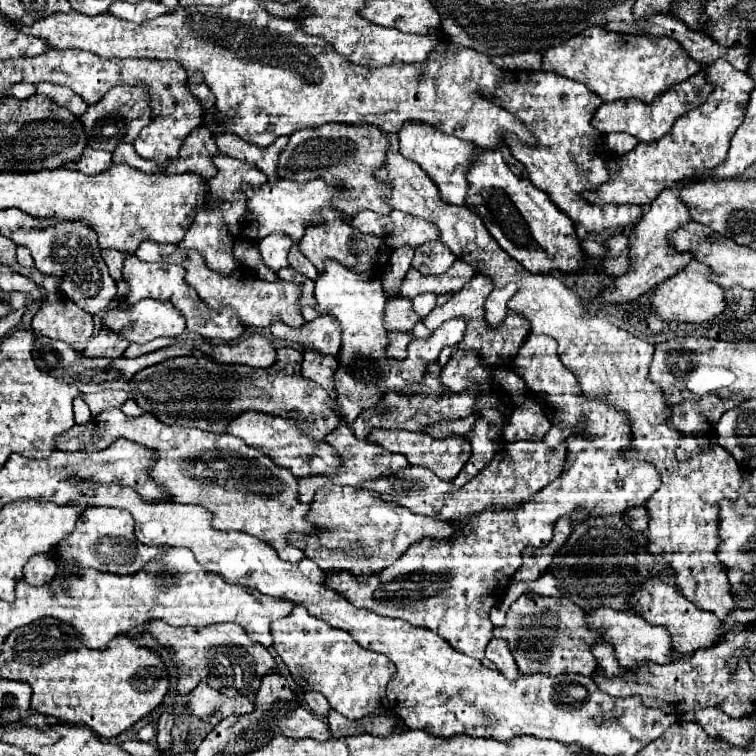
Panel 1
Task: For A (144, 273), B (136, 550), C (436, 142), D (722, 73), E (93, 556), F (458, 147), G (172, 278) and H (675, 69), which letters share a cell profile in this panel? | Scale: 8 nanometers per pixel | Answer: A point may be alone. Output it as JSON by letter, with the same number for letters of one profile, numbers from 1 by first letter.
{"A":1,"B":2,"C":3,"D":4,"E":2,"F":3,"G":1,"H":5}

